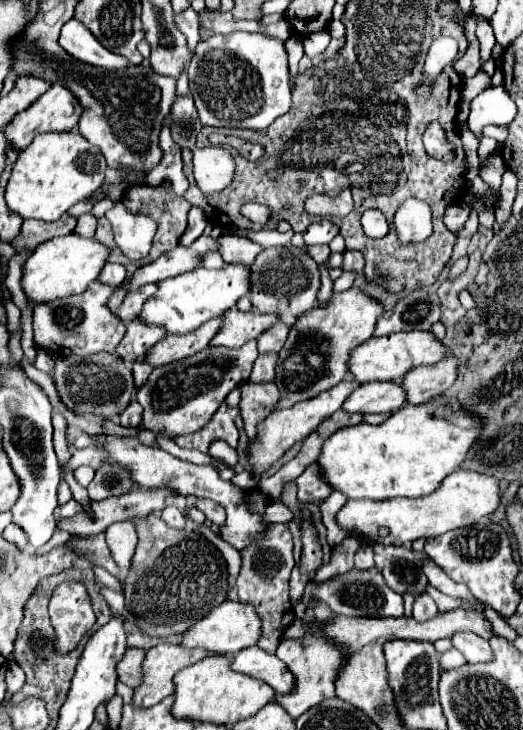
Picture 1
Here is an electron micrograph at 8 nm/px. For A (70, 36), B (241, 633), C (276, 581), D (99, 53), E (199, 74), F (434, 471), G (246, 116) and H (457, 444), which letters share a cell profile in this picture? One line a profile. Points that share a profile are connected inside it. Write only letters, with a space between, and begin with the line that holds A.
A D
B
C
E G
F H

